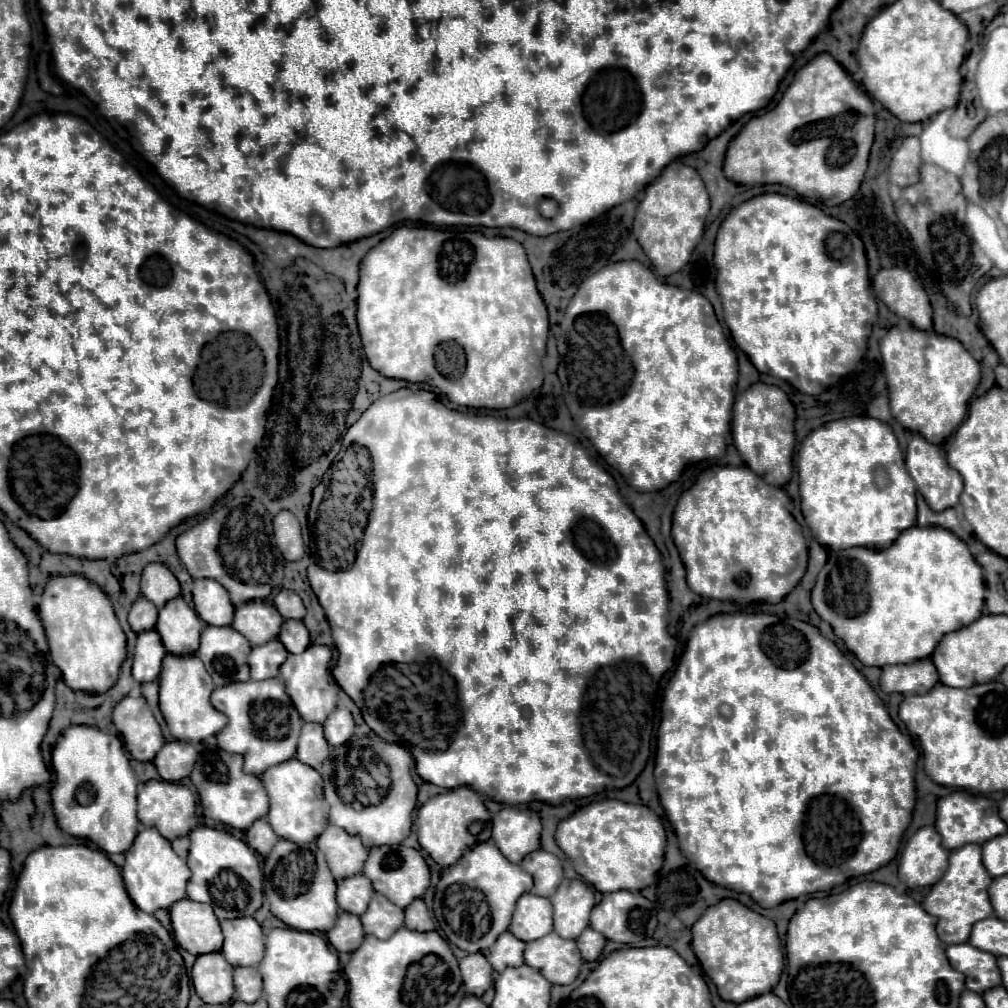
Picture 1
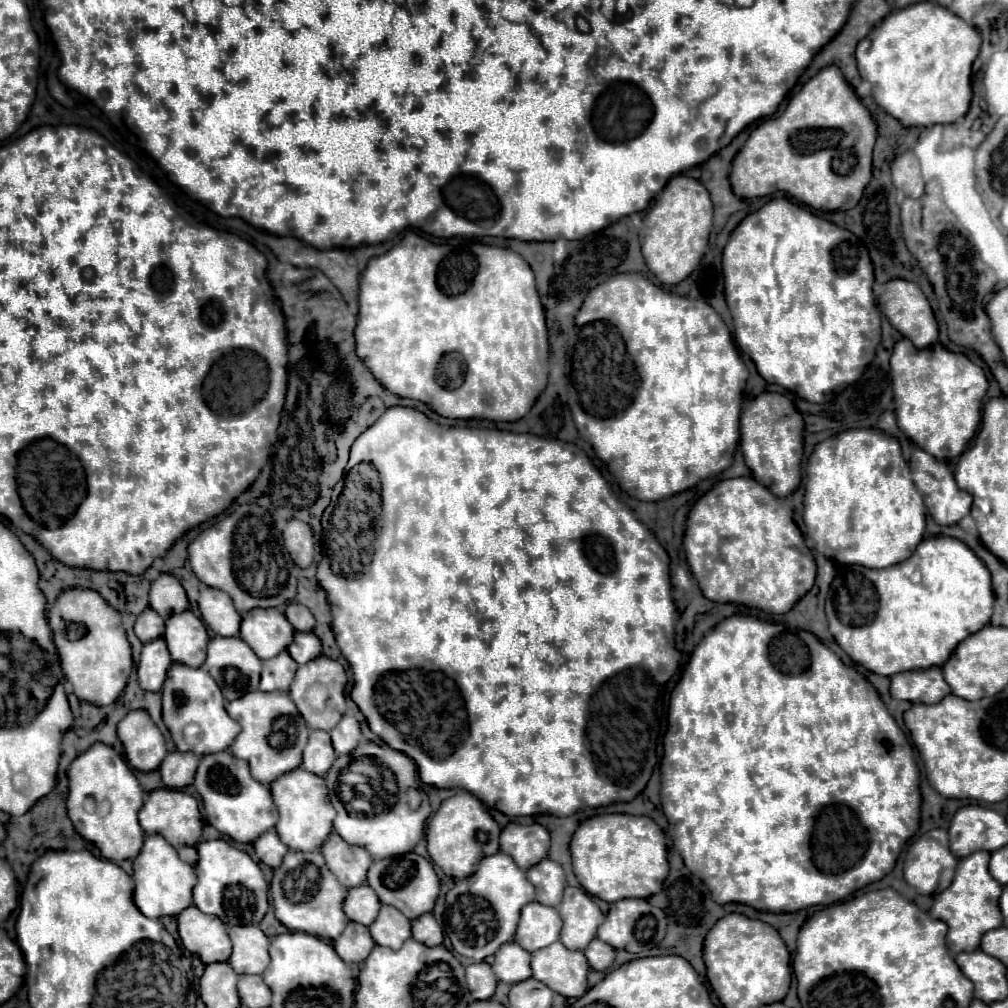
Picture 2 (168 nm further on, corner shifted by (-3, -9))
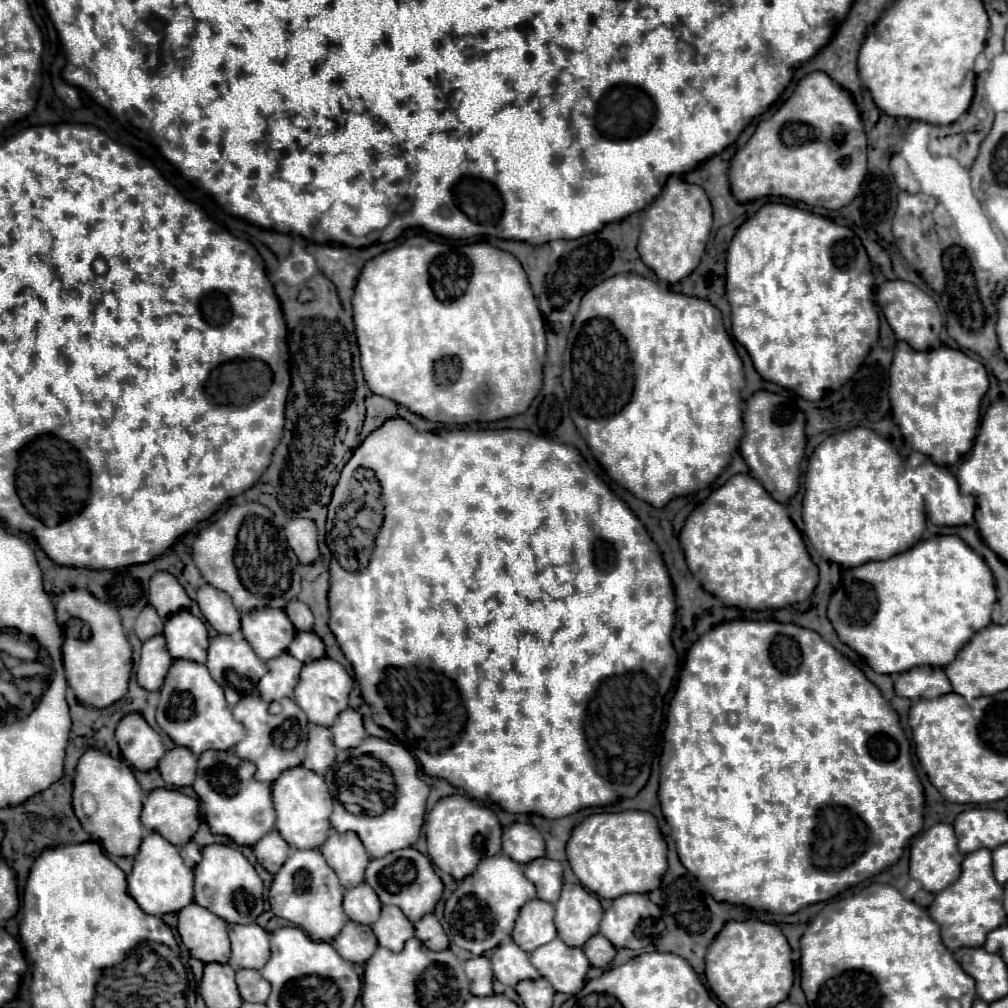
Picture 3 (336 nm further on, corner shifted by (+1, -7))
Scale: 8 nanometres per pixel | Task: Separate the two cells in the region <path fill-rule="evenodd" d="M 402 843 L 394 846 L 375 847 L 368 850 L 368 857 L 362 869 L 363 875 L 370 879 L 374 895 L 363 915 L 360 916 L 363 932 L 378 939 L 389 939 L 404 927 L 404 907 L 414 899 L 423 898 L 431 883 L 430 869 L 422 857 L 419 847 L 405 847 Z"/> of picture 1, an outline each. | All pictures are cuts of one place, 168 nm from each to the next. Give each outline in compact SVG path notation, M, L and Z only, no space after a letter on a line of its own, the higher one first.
M402 843L394 846L375 847L368 850L368 857L362 869L363 875L370 879L373 890L384 895L397 907L407 907L414 899L423 898L431 883L430 869L422 857L419 847L405 847Z
M374 892L363 915L360 916L363 932L378 939L389 939L404 927L404 908L397 907L391 900Z

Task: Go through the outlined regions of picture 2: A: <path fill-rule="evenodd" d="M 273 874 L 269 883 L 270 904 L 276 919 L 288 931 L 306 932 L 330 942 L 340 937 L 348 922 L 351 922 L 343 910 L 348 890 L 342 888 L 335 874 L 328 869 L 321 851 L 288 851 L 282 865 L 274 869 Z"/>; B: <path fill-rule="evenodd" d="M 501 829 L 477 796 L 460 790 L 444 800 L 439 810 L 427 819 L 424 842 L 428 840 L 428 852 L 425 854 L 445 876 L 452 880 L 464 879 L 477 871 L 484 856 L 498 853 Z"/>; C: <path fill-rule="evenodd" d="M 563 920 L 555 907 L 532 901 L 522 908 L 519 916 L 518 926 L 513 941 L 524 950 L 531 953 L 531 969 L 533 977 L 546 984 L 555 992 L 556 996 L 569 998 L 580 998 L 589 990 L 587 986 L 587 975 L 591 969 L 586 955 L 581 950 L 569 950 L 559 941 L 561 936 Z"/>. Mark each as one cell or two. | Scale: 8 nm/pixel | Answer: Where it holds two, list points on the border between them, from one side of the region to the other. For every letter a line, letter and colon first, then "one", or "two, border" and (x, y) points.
A: one
B: one
C: two, border (558, 941), (553, 941), (531, 953)

